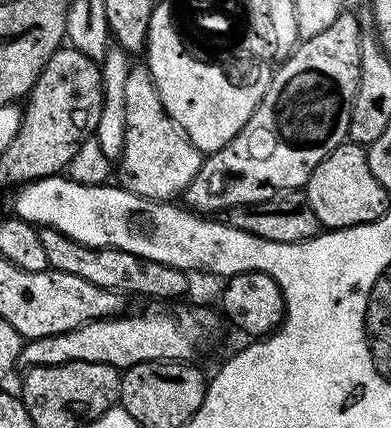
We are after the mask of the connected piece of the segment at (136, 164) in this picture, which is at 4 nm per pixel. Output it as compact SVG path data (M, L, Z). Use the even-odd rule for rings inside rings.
M142 62L128 70L124 85L124 126L124 146L116 164L117 183L132 194L149 200L170 202L181 197L202 169L204 156L164 110L150 69Z

